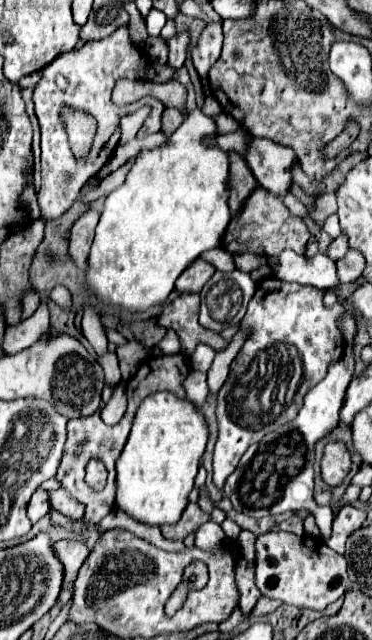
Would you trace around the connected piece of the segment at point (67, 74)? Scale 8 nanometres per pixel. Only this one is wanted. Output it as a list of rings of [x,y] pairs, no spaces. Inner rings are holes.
[[[125,24],[125,26],[119,26],[107,38],[85,42],[81,48],[75,48],[67,54],[61,54],[59,58],[55,58],[55,62],[51,62],[49,66],[45,66],[41,70],[41,80],[33,88],[33,102],[35,102],[35,114],[39,118],[39,126],[41,126],[43,182],[41,182],[41,188],[37,190],[37,202],[39,202],[39,210],[41,210],[43,220],[59,218],[63,212],[67,212],[71,208],[71,204],[75,202],[75,198],[79,196],[83,182],[103,168],[103,164],[107,162],[107,158],[113,154],[113,150],[117,146],[119,120],[121,120],[121,116],[127,114],[127,110],[141,108],[143,104],[149,104],[153,108],[151,116],[147,118],[147,122],[143,124],[143,128],[139,132],[139,138],[161,130],[161,116],[165,110],[165,104],[161,100],[157,100],[153,96],[143,96],[141,100],[127,104],[127,106],[117,106],[111,100],[111,92],[119,80],[123,80],[123,78],[143,80],[147,74],[147,68],[149,68],[149,56],[143,54],[135,46],[135,42],[131,40],[131,34],[129,34],[129,24]],[[63,104],[87,110],[99,122],[95,142],[93,142],[93,148],[91,148],[91,154],[87,160],[77,160],[69,150],[67,134],[65,134],[65,128],[63,128],[61,118],[59,118],[59,110]],[[65,174],[71,174],[75,178],[75,184],[65,186],[65,182],[63,182]]]

